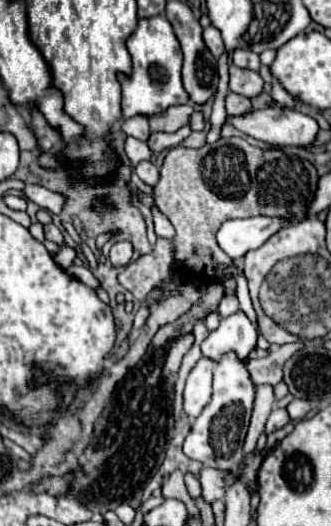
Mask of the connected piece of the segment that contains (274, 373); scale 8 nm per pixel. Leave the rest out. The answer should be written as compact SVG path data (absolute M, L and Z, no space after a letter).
M303 339L287 345L273 347L273 353L263 359L247 359L249 373L257 385L271 385L275 387L281 381L281 365L295 353L303 349Z

